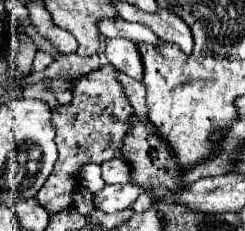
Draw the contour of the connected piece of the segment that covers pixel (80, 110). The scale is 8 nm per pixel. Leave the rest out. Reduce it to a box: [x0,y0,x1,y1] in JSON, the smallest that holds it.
[37,65,133,213]

